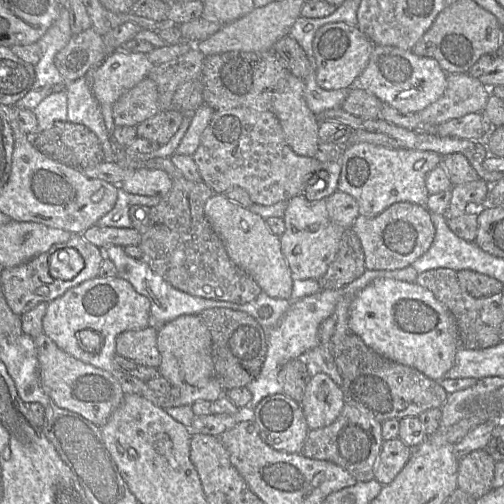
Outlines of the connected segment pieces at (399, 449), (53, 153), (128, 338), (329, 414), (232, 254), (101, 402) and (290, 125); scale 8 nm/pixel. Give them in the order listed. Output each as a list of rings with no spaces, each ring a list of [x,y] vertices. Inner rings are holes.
[[[399,438],[383,442],[375,467],[374,479],[383,486],[390,484],[407,464],[412,449]]]
[[[56,122],[31,138],[43,155],[73,168],[84,170],[105,161],[100,140],[82,124]]]
[[[147,326],[119,334],[116,338],[116,352],[140,365],[158,368],[160,354],[157,348],[158,327]]]
[[[323,372],[312,374],[305,388],[300,406],[309,429],[333,423],[344,407],[342,389]]]
[[[214,193],[205,203],[204,213],[212,229],[223,242],[226,252],[231,261],[250,275],[259,287],[267,295],[273,298],[287,299],[291,301],[293,279],[291,270],[281,251],[280,239],[268,228],[266,221],[259,215],[253,213],[248,208],[234,203],[224,194]]]
[[[44,333],[33,340],[37,348],[40,384],[45,393],[58,407],[75,412],[99,427],[103,426],[125,395],[119,382],[109,372],[67,354]]]
[[[289,75],[284,90],[272,104],[286,142],[299,156],[315,157],[318,145],[319,121],[305,100],[304,80]]]

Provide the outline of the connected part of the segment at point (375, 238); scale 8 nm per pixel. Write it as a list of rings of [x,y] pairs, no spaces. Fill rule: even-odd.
[[[409,202],[394,203],[375,217],[359,215],[351,229],[361,241],[367,270],[397,270],[412,265],[428,251],[436,232],[431,212]]]

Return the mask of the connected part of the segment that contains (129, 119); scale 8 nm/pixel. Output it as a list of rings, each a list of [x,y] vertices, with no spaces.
[[[147,77],[124,92],[113,104],[116,126],[136,127],[159,112],[157,86]]]

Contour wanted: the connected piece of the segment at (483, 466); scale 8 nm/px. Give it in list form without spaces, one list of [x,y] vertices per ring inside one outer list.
[[[476,450],[458,459],[457,487],[480,498],[493,489],[495,460],[486,450]]]

